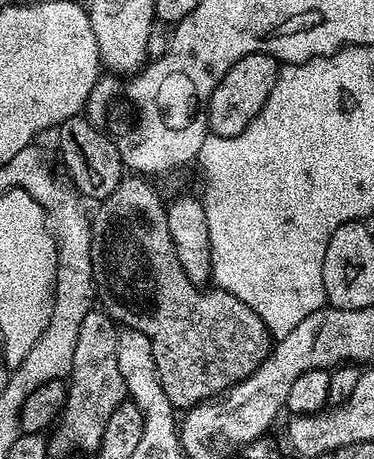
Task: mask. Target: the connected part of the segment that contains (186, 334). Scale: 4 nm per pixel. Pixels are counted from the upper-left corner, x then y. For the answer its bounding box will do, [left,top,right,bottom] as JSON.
[92,175,274,411]

